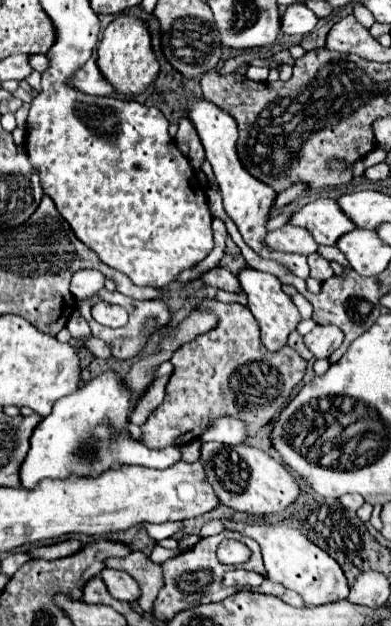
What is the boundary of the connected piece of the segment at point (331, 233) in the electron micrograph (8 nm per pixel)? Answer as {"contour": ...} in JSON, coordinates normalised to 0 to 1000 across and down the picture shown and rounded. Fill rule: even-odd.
{"contour":[[[831,315],[775,327],[744,343],[739,356],[754,363],[780,363],[816,391],[857,391],[867,375],[908,363],[908,356],[898,356],[898,350],[887,350],[887,343],[867,334],[867,327]]]}

